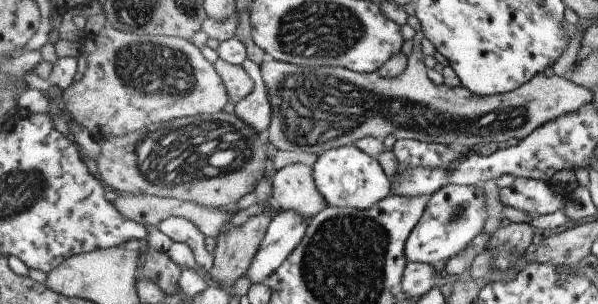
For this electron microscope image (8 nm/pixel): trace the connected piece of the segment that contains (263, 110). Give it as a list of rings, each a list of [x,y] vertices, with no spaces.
[[[248,58],[240,66],[251,75],[255,81],[255,88],[246,99],[235,105],[234,113],[249,123],[258,135],[267,134],[273,116],[273,103],[270,101],[269,91],[264,83],[261,65]]]

